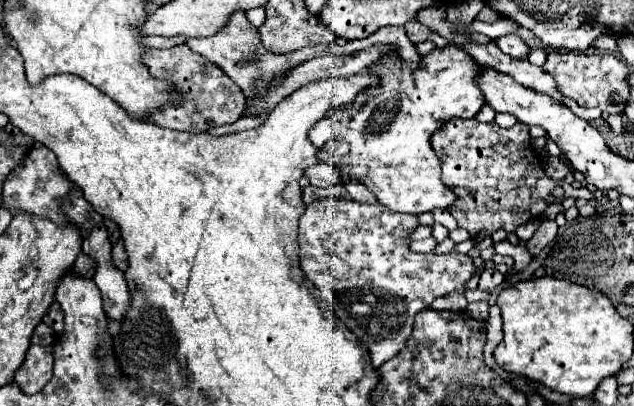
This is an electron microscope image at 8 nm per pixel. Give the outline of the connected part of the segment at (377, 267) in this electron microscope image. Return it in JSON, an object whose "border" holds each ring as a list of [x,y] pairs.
{"border":[[[319,199],[305,207],[299,219],[299,263],[305,277],[321,291],[325,307],[333,309],[339,321],[351,329],[361,343],[369,347],[371,365],[377,369],[395,357],[407,343],[415,315],[429,307],[433,299],[451,291],[461,291],[463,283],[475,273],[475,265],[463,253],[451,251],[447,255],[413,253],[401,239],[417,227],[415,215],[401,215],[387,207],[357,203],[353,199]]]}

